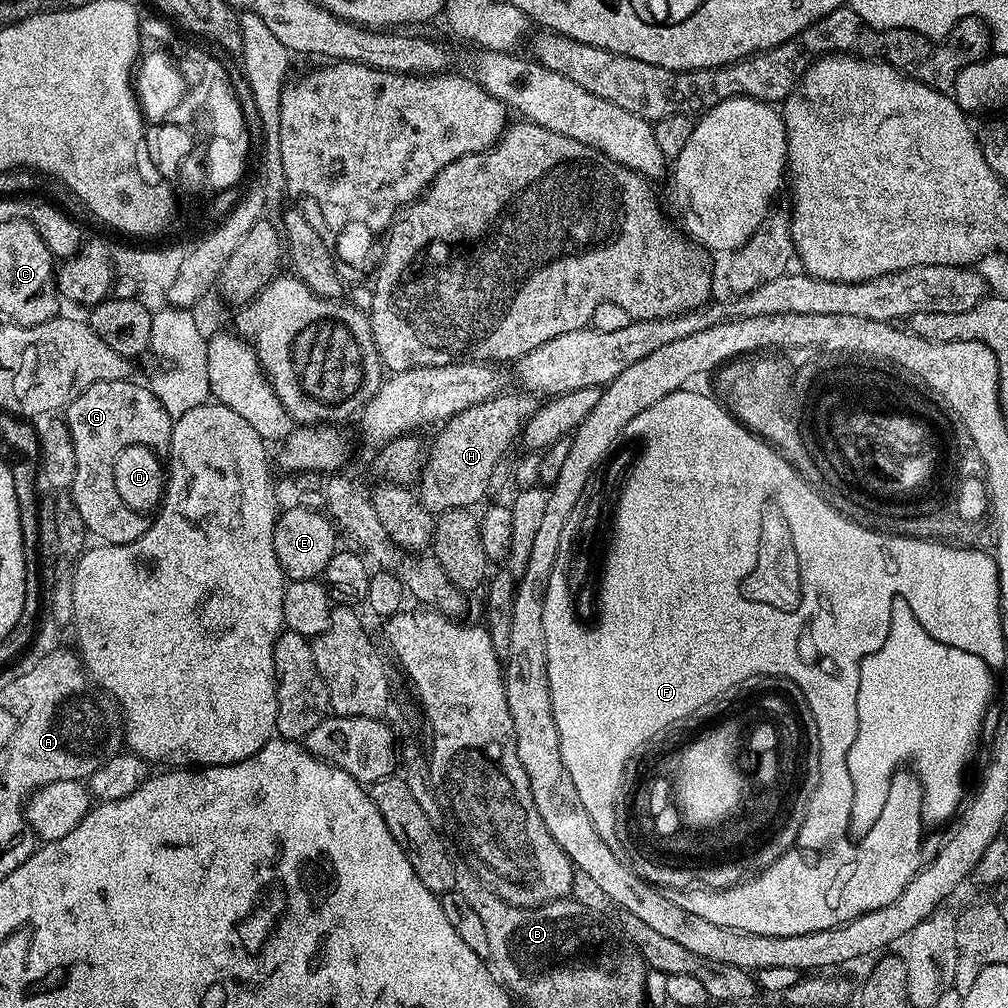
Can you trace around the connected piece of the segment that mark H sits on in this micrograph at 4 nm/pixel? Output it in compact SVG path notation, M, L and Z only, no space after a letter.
M527 390L516 392L505 391L503 394L491 396L486 402L478 406L470 406L462 410L457 416L452 416L439 429L436 441L430 444L427 449L423 465L418 477L418 495L420 501L428 507L428 511L433 514L449 512L455 508L471 509L472 504L476 504L488 492L488 483L492 480L492 475L496 472L496 467L500 464L500 459L508 452L515 438L521 433L525 424L532 418L533 414L541 408L542 400L539 395Z

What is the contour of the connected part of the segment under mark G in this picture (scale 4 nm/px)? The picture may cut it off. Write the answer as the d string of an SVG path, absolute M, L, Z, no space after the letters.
M132 378L94 382L78 398L68 403L66 409L68 433L74 442L74 482L70 495L82 522L97 541L106 544L129 544L146 534L149 517L130 510L114 487L114 462L126 446L146 446L157 450L167 449L172 443L174 419L149 385L135 384Z

